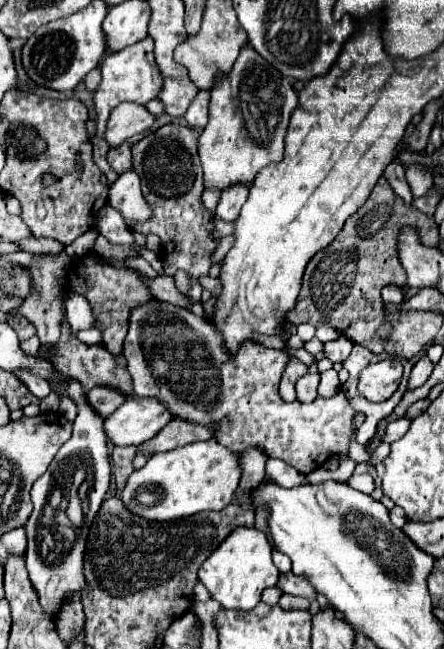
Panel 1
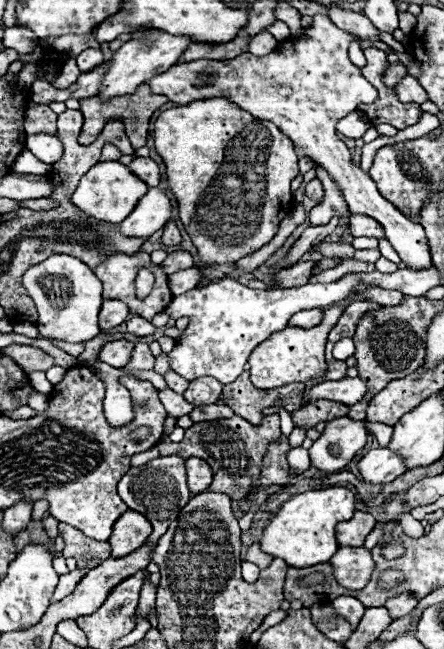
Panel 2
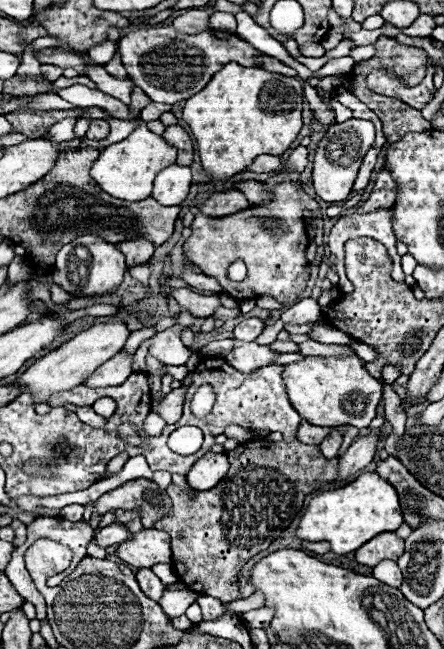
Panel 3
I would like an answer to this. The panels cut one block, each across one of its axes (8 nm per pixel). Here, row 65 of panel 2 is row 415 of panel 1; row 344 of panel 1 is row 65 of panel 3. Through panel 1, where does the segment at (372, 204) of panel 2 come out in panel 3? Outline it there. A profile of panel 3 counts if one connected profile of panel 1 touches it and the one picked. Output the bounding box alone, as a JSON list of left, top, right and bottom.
[120,26,262,104]

